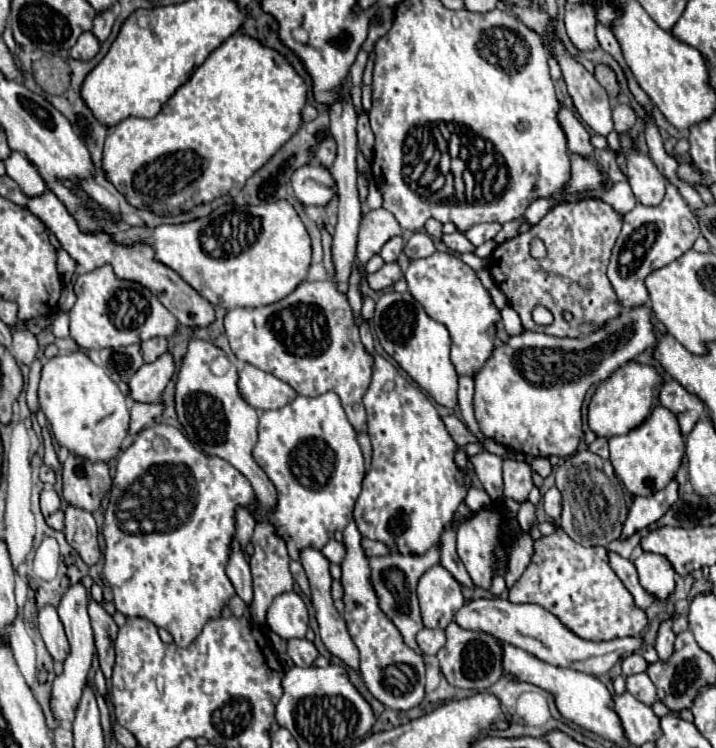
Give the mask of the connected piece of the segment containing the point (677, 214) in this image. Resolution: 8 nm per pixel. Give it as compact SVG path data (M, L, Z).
M667 182L665 200L657 208L647 208L637 204L631 212L625 214L623 230L615 242L607 276L619 296L619 302L625 308L649 304L649 290L645 286L645 278L655 270L671 264L689 252L699 236L699 222L695 212L679 194L679 188Z

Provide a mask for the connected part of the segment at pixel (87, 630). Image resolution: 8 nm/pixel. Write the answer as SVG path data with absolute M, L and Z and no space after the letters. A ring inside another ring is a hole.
M81 582L71 586L65 592L65 596L61 598L61 604L57 606L57 610L59 610L59 618L61 618L63 626L65 626L69 644L71 644L71 652L63 662L63 674L59 674L53 680L53 686L51 686L51 710L53 710L53 716L59 722L73 722L79 700L81 700L81 694L83 694L83 688L87 684L87 674L91 670L91 660L93 660L93 652L95 652L93 630L91 630L89 616L87 616L87 590L83 588Z

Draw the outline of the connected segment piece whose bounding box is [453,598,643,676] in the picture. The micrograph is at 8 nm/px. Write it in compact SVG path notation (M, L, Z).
M489 598L489 600L469 600L453 618L463 630L475 630L491 634L503 642L519 646L543 662L561 668L573 668L591 676L601 676L613 668L619 656L627 656L643 648L637 638L615 638L609 642L589 642L567 630L553 614L537 604L511 604L509 600Z

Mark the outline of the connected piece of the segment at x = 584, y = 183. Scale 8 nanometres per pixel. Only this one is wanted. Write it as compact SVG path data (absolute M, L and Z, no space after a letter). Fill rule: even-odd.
M569 154L571 158L571 180L565 186L565 192L575 190L587 190L587 188L603 188L603 174L597 164L593 164L587 158L581 158L577 154Z

